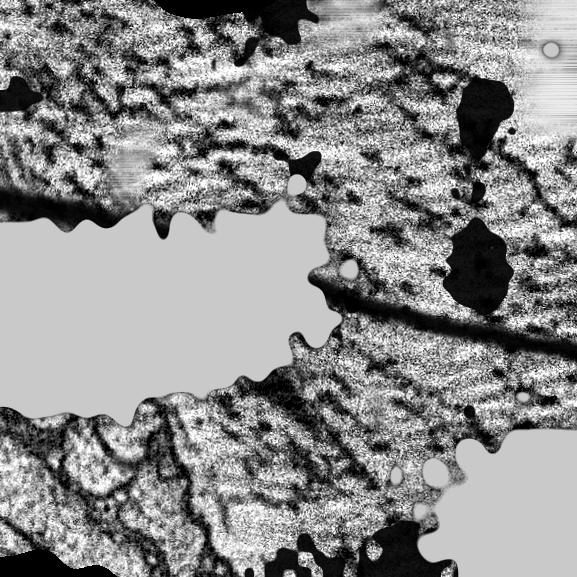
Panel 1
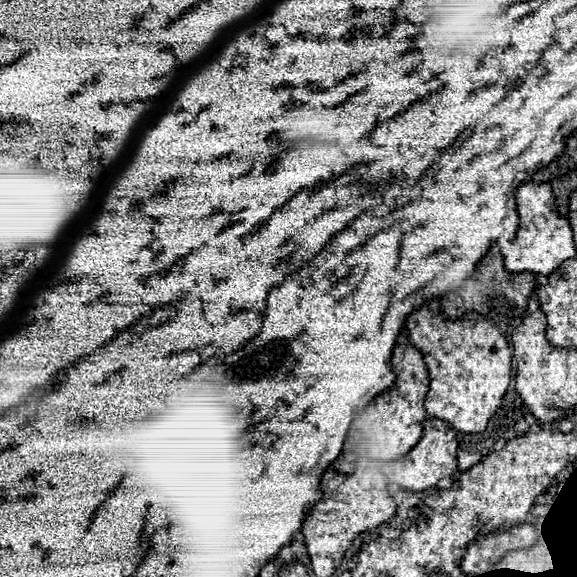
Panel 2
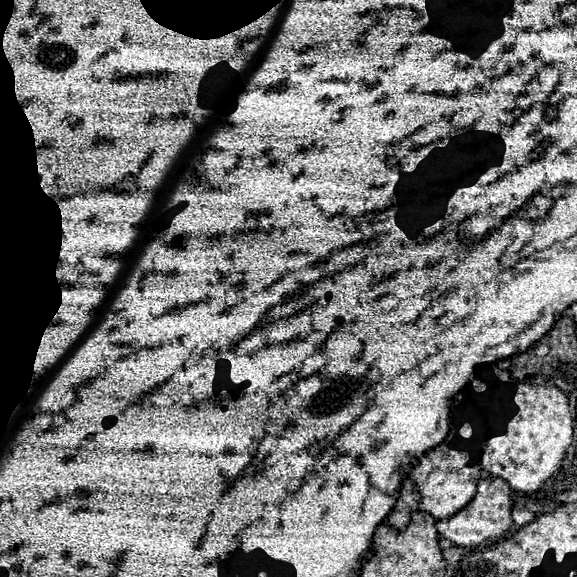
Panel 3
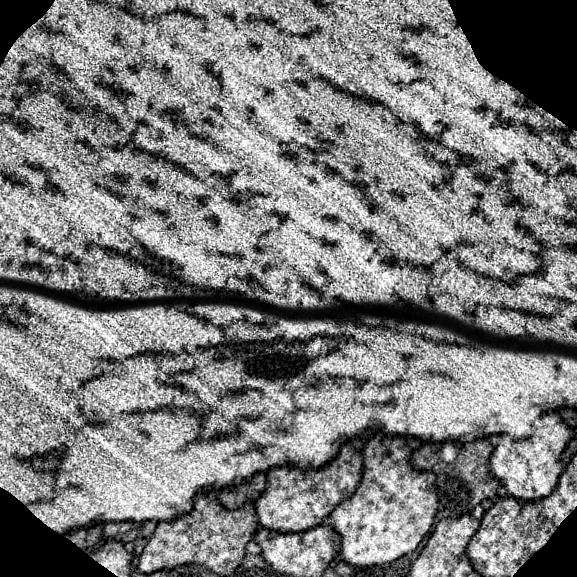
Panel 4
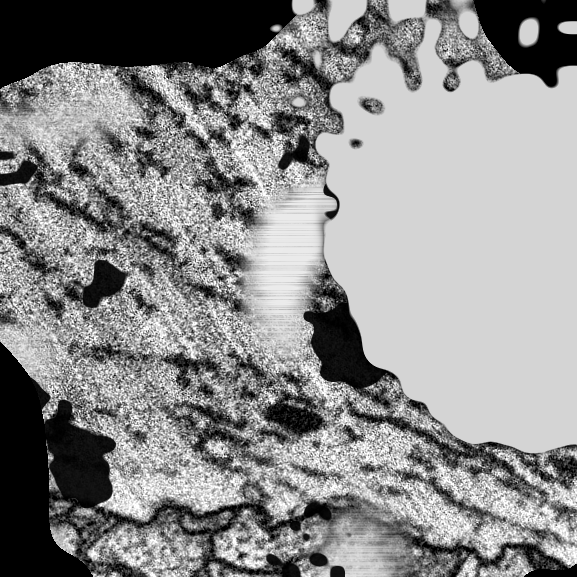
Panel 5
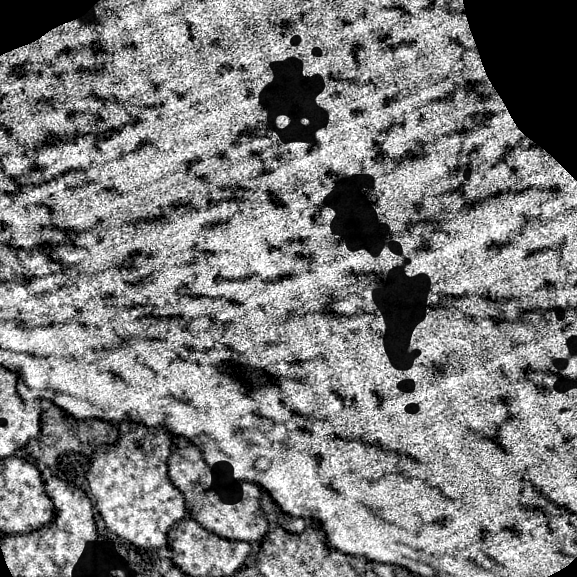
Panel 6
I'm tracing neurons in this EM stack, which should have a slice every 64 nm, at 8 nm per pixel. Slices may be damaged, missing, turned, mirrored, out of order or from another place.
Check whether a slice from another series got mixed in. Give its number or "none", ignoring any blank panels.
none

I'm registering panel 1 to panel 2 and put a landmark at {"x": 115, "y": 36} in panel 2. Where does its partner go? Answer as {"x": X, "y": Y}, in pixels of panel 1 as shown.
{"x": 432, "y": 64}

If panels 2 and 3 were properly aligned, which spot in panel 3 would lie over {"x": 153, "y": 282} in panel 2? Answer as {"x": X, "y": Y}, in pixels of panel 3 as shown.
{"x": 216, "y": 322}

